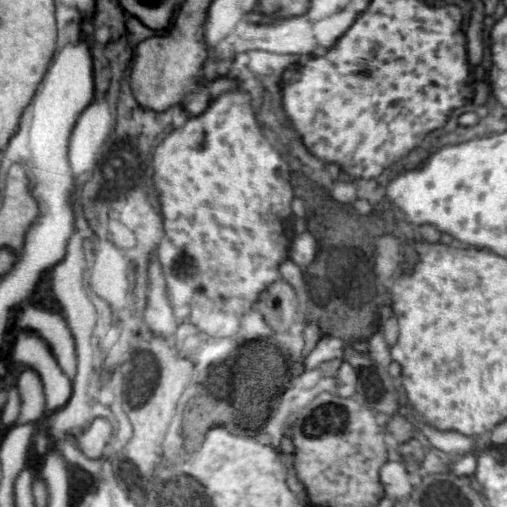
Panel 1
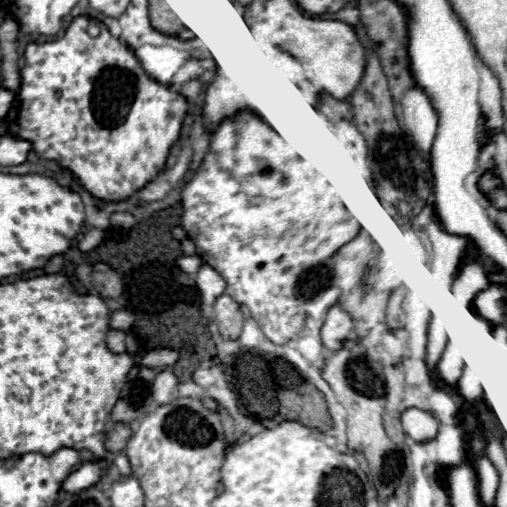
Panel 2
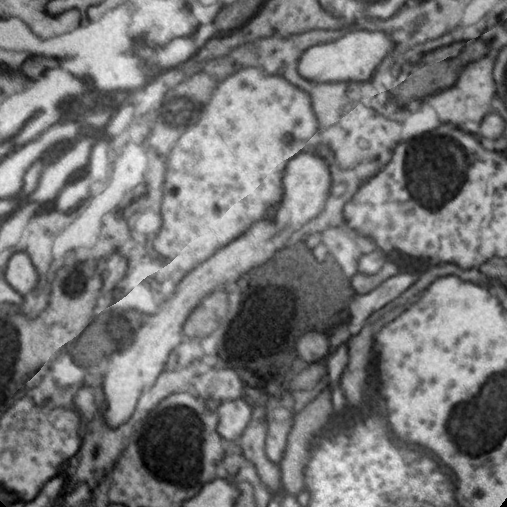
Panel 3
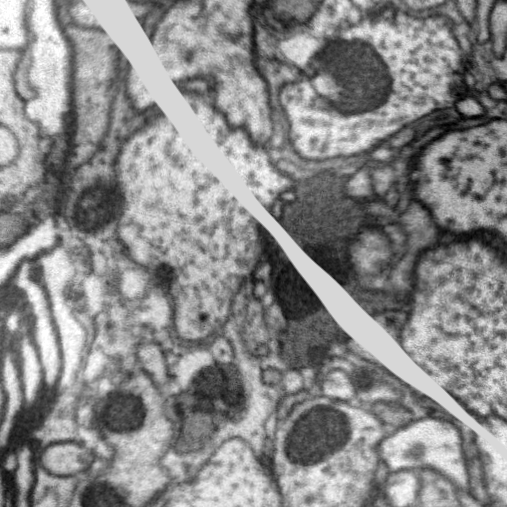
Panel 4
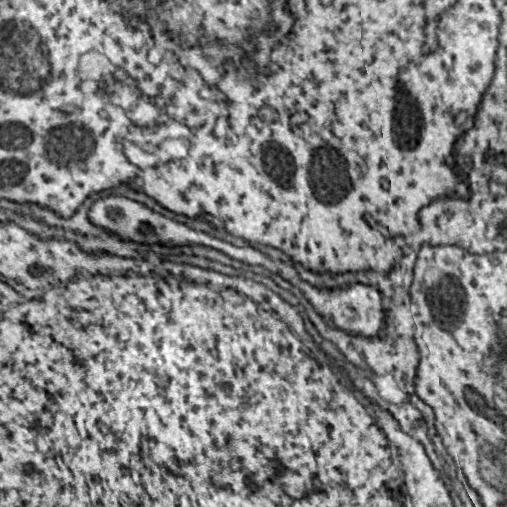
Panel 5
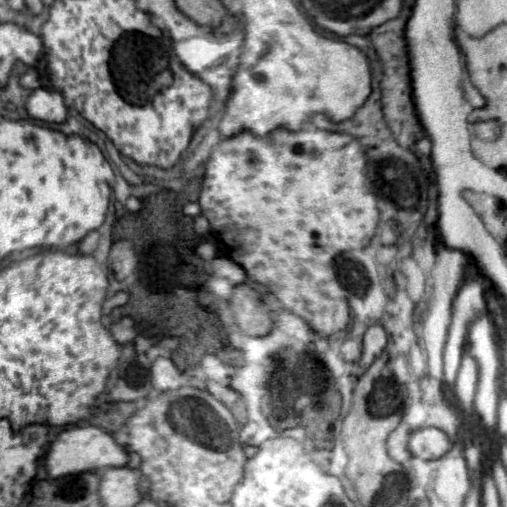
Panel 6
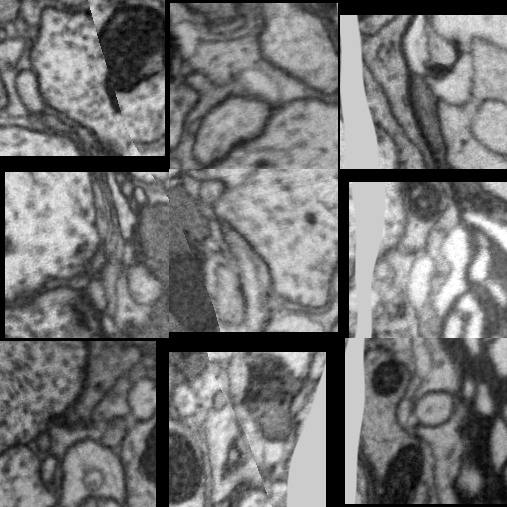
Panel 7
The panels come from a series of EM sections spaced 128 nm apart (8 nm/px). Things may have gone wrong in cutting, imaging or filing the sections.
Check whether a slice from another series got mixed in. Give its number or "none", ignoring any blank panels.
5

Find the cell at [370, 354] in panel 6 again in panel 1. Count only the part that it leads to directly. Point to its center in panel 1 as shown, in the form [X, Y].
[157, 313]

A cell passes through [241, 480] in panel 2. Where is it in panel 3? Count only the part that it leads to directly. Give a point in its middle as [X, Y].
[26, 446]

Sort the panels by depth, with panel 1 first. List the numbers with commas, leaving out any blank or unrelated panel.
1, 2, 6, 4, 7, 3

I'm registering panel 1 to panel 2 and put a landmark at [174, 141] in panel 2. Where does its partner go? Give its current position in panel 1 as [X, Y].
[285, 115]

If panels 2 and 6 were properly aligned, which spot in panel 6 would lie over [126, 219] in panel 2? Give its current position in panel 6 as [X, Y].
[146, 193]

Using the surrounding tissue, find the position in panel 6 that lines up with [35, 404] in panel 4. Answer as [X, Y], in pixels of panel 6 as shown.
[460, 394]

